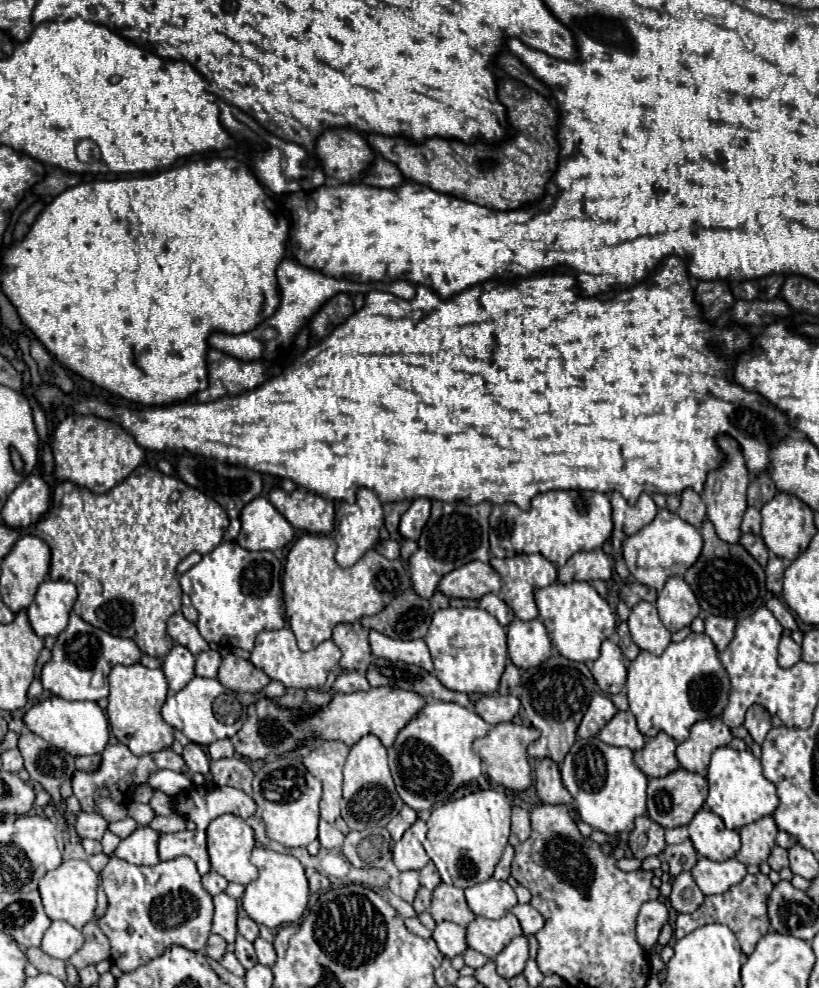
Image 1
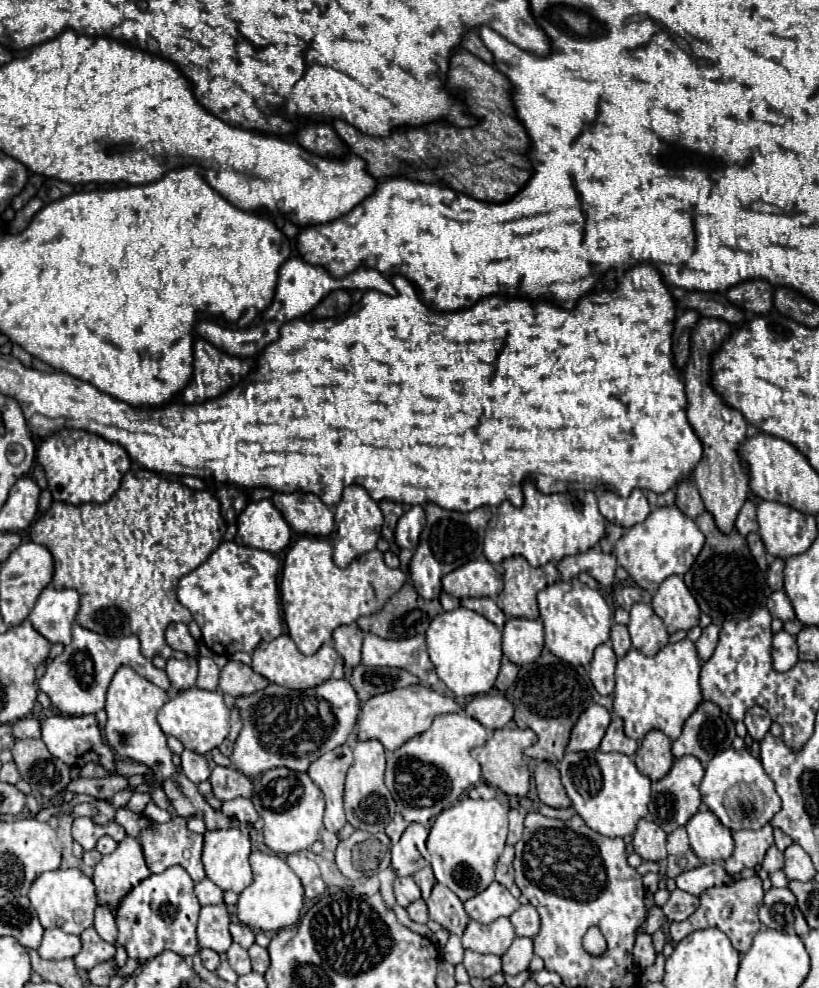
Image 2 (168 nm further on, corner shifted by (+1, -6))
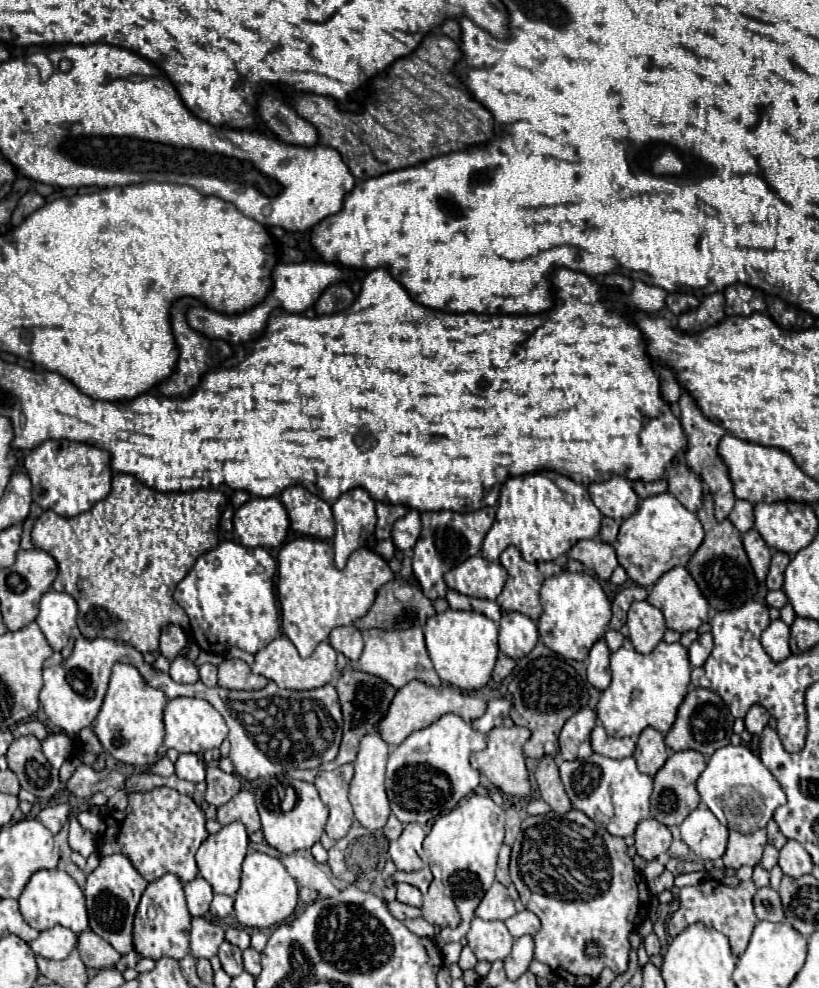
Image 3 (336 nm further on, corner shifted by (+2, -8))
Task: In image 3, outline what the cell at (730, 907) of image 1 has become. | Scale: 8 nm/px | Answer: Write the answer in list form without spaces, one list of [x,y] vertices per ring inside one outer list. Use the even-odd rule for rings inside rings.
[[[704,879],[700,881],[698,885],[692,885],[692,887],[682,887],[680,889],[680,907],[676,913],[672,913],[666,921],[666,927],[668,927],[668,933],[672,937],[676,937],[678,933],[682,933],[688,925],[696,923],[696,921],[702,921],[704,925],[708,927],[714,927],[718,931],[722,931],[728,939],[730,939],[730,947],[732,947],[732,953],[734,955],[742,955],[748,947],[748,941],[750,941],[750,935],[752,935],[752,929],[756,927],[756,921],[758,917],[754,915],[754,909],[752,909],[752,897],[754,897],[754,883],[752,881],[742,881],[738,887],[728,887],[724,883],[720,883],[718,879]]]

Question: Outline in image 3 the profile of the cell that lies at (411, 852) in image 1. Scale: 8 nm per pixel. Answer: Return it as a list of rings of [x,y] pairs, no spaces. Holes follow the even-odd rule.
[[[408,823],[398,837],[398,841],[390,843],[390,855],[398,869],[402,871],[416,871],[422,867],[422,857],[418,851],[422,851],[422,843],[426,833],[418,823]]]

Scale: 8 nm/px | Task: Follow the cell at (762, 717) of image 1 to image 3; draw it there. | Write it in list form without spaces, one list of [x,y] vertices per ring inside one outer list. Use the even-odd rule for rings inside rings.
[[[754,705],[754,707],[748,709],[748,713],[744,717],[744,723],[746,723],[746,729],[752,735],[758,735],[768,725],[768,719],[770,719],[770,713],[762,705]]]

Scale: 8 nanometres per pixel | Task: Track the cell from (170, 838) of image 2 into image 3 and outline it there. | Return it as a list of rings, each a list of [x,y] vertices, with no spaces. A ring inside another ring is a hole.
[[[156,787],[152,791],[134,791],[128,795],[124,813],[112,811],[104,817],[106,831],[98,837],[98,855],[122,853],[130,859],[134,869],[148,881],[156,881],[166,873],[176,875],[182,883],[198,875],[194,853],[208,837],[206,817],[198,803],[188,795],[180,795],[170,787]]]

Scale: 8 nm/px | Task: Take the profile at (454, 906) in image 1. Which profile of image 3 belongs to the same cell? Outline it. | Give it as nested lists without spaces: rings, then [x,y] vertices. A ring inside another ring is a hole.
[[[434,881],[428,889],[428,893],[424,895],[422,917],[432,925],[452,927],[452,929],[458,927],[458,923],[460,923],[458,909],[456,909],[454,901],[448,895],[444,895],[440,881]]]

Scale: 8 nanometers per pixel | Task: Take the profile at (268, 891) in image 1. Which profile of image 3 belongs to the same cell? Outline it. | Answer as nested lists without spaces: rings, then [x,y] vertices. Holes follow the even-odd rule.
[[[252,851],[250,855],[246,855],[242,863],[240,889],[234,899],[234,913],[240,925],[256,927],[256,929],[272,927],[276,923],[286,921],[294,913],[296,903],[298,903],[298,885],[288,875],[280,859],[260,853],[260,851]]]

